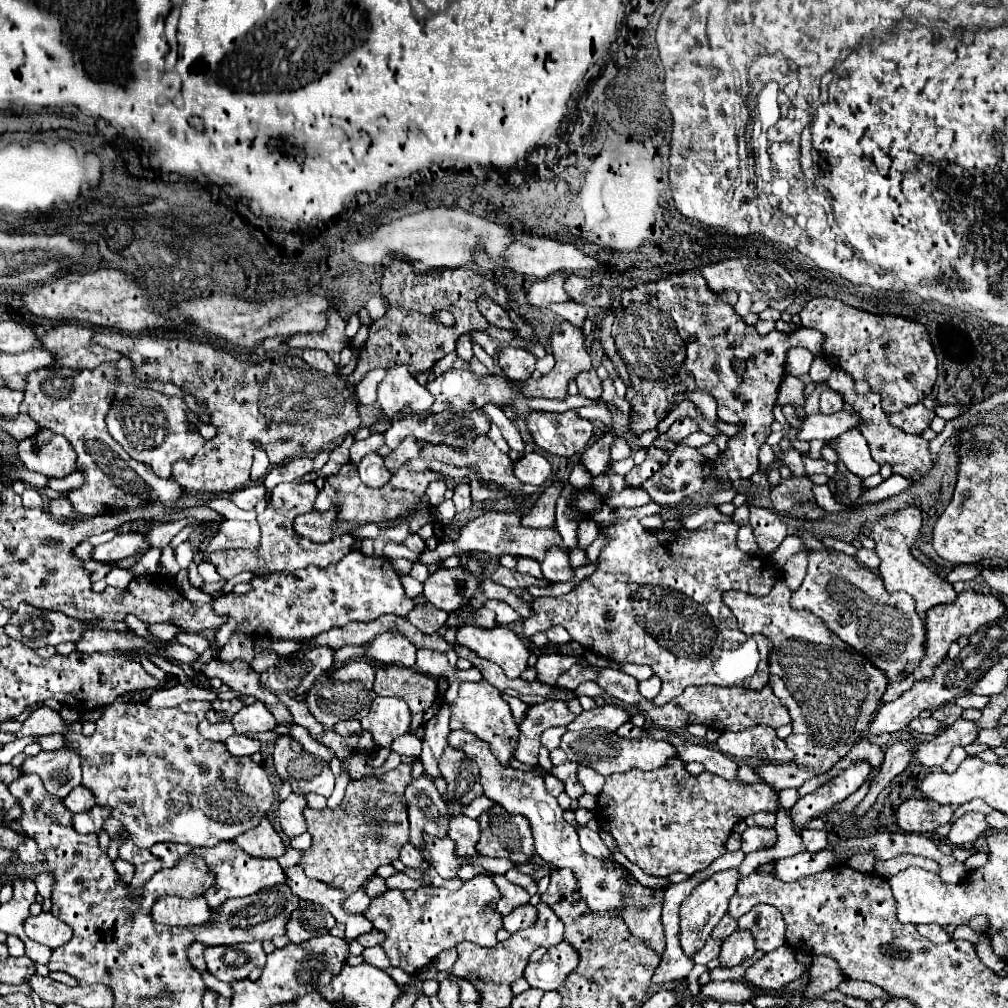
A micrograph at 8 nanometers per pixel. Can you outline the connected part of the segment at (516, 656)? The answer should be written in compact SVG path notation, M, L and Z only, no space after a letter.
M476 625L458 627L456 639L460 645L472 649L478 657L492 661L504 669L508 677L520 677L528 665L530 651L518 635L506 627L480 629Z

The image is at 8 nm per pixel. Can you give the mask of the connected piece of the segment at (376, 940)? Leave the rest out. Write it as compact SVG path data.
M372 929L372 931L364 933L364 935L360 935L356 941L358 941L362 947L374 947L374 945L380 945L380 943L384 941L384 933L380 933L378 929Z

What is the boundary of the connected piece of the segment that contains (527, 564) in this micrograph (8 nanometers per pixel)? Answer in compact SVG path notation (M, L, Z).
M518 559L518 565L516 565L516 571L520 571L520 573L528 573L528 575L532 575L532 577L536 577L536 579L542 579L544 575L540 573L540 567L538 567L538 563L536 561L532 561L532 559Z

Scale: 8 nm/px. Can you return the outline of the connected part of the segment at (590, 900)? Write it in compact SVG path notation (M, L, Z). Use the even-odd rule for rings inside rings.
M466 729L450 731L448 745L464 751L466 757L478 765L480 783L484 787L486 797L494 799L508 813L520 813L530 821L536 853L546 863L552 863L558 869L568 867L576 873L576 879L580 879L580 897L584 897L588 909L592 909L592 913L608 913L610 917L620 917L622 909L626 907L628 881L632 879L632 873L622 863L604 859L604 857L594 857L580 847L576 829L562 817L564 809L558 805L556 797L552 797L544 789L544 779L534 771L502 767L502 763L492 755L486 741L480 741L480 737L476 737L474 733L468 733Z

